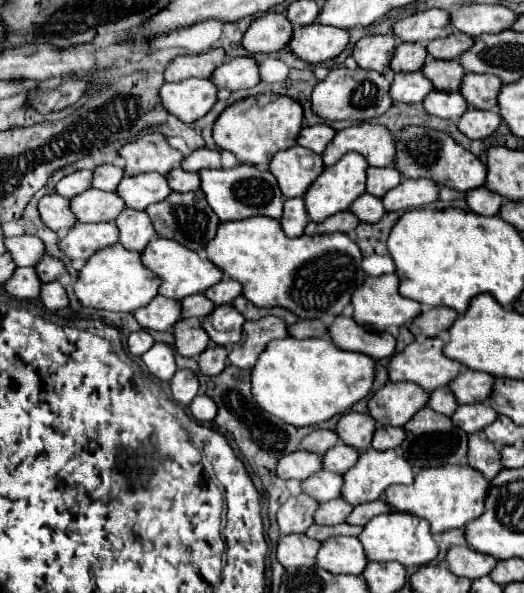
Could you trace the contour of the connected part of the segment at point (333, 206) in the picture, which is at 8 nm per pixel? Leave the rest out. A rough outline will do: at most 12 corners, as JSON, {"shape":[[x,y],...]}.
{"shape":[[347,153],[305,193],[319,223],[365,193],[365,157]]}

